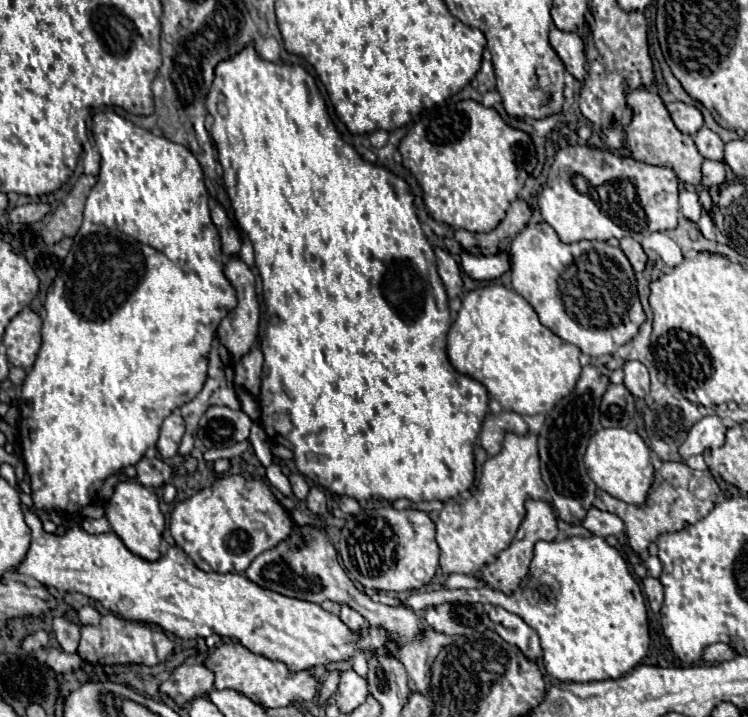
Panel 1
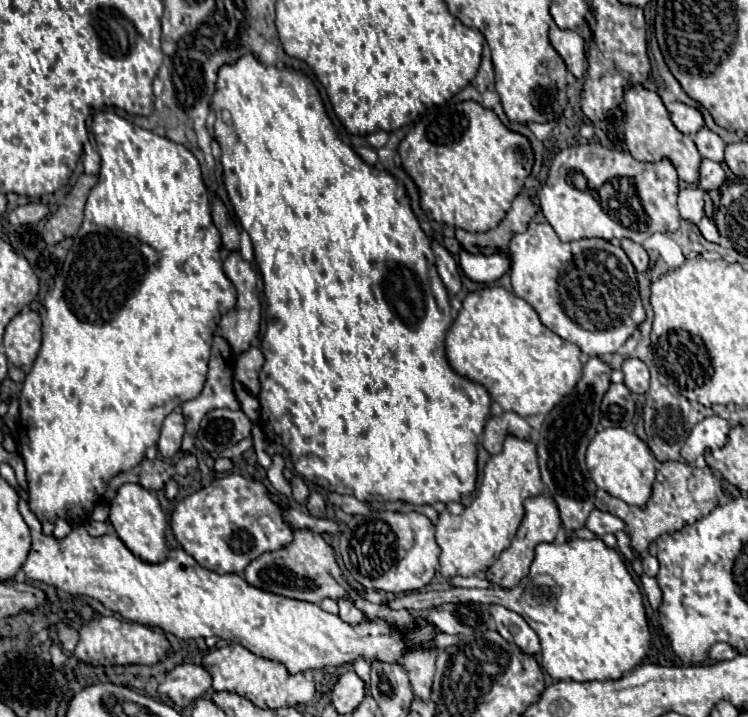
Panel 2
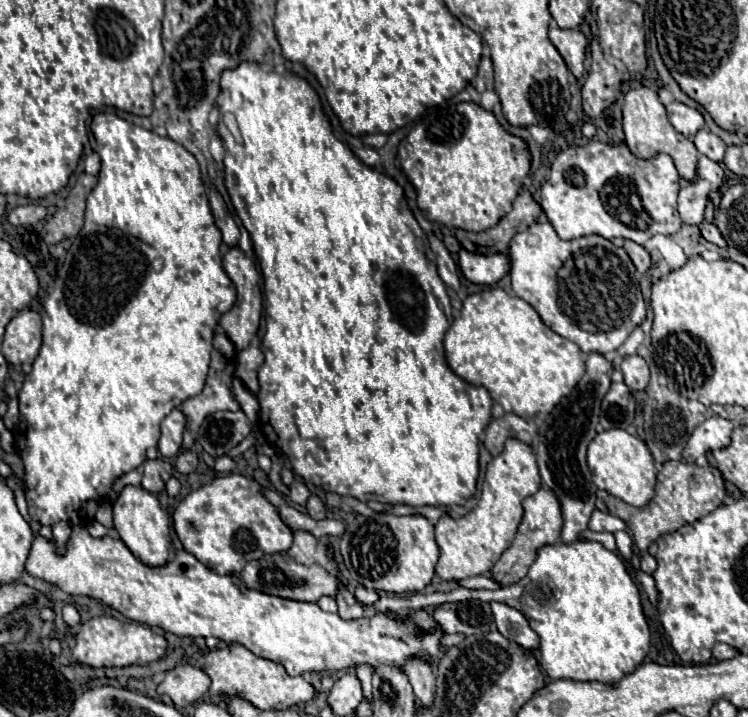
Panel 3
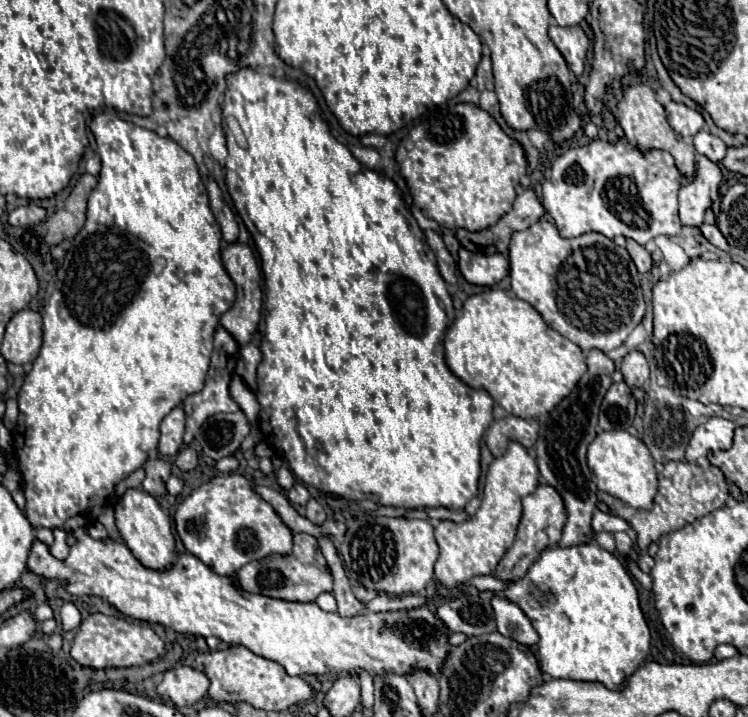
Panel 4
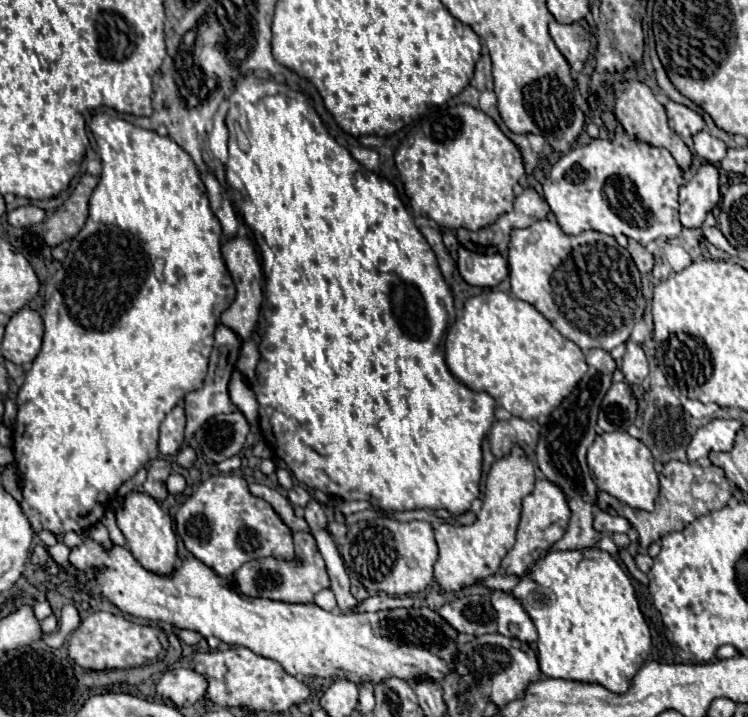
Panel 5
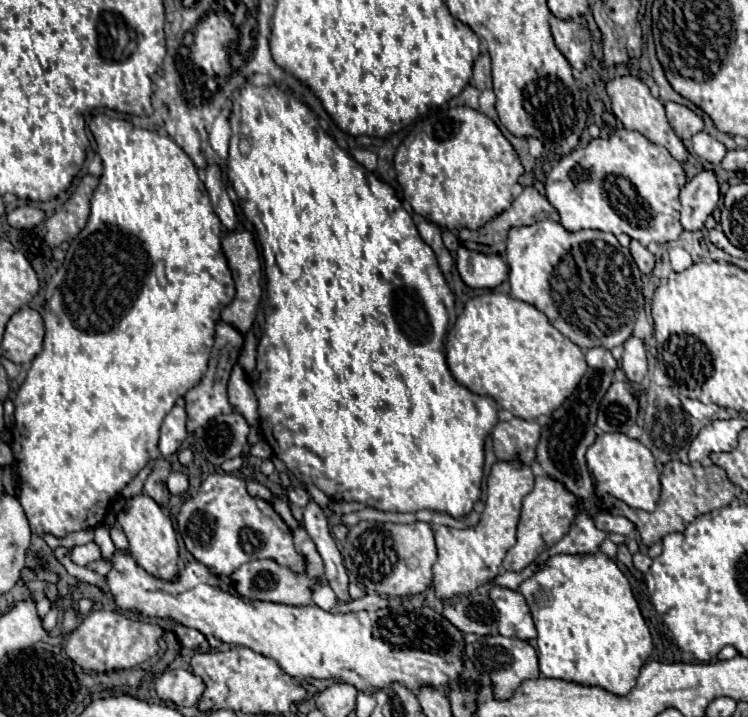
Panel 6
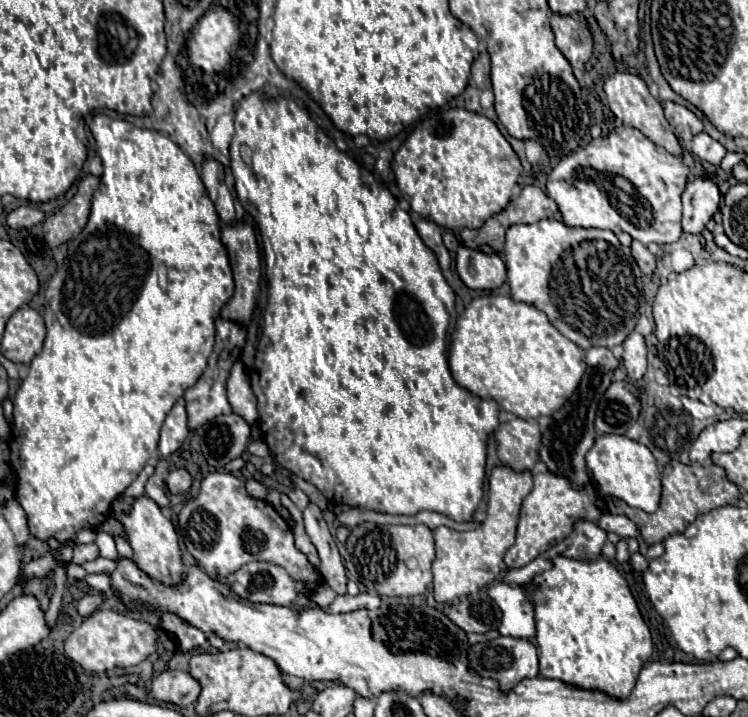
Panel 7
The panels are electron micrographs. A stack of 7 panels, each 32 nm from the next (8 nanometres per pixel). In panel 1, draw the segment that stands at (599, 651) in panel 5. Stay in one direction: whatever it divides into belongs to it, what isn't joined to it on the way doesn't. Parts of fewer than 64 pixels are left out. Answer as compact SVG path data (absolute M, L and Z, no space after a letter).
M570 536L562 542L538 542L534 548L534 560L528 572L528 584L534 586L540 582L544 590L550 590L556 598L546 598L544 602L532 594L526 594L524 588L518 588L510 596L500 596L500 606L508 612L518 614L530 628L534 628L542 642L542 662L550 676L562 682L594 682L620 678L634 666L642 662L648 652L650 636L648 636L648 616L644 606L644 596L640 586L630 576L630 570L622 558L622 554L608 546L604 538L578 538Z

